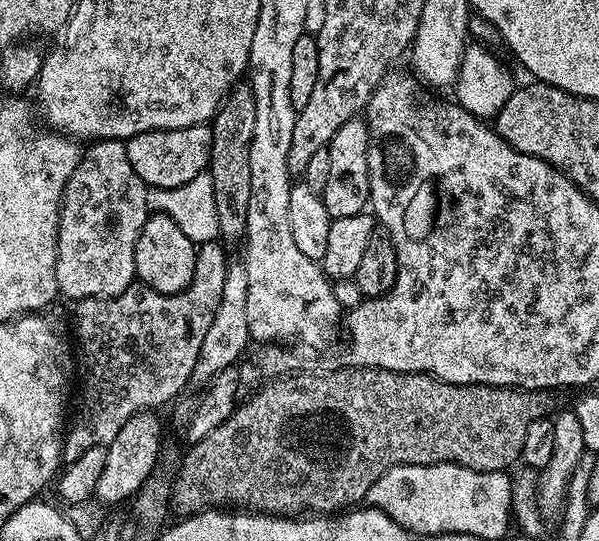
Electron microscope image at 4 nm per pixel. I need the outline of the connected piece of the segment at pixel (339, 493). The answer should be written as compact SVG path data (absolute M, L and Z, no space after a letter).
M346 368L347 370L331 370L328 374L303 374L292 372L286 376L276 377L264 390L246 399L235 407L235 411L221 424L221 428L213 428L209 436L190 447L191 451L182 455L179 464L179 477L175 479L175 487L171 493L171 506L179 516L200 514L203 510L216 508L234 508L239 512L257 514L274 514L276 518L299 518L300 516L334 516L348 508L355 508L366 499L369 488L389 468L398 466L428 466L452 462L465 468L473 468L481 472L501 470L510 471L514 462L518 463L523 456L525 432L529 432L529 424L538 418L548 417L551 402L541 390L517 390L510 386L466 386L465 384L449 384L431 374L402 374L388 370L369 370L366 368Z

